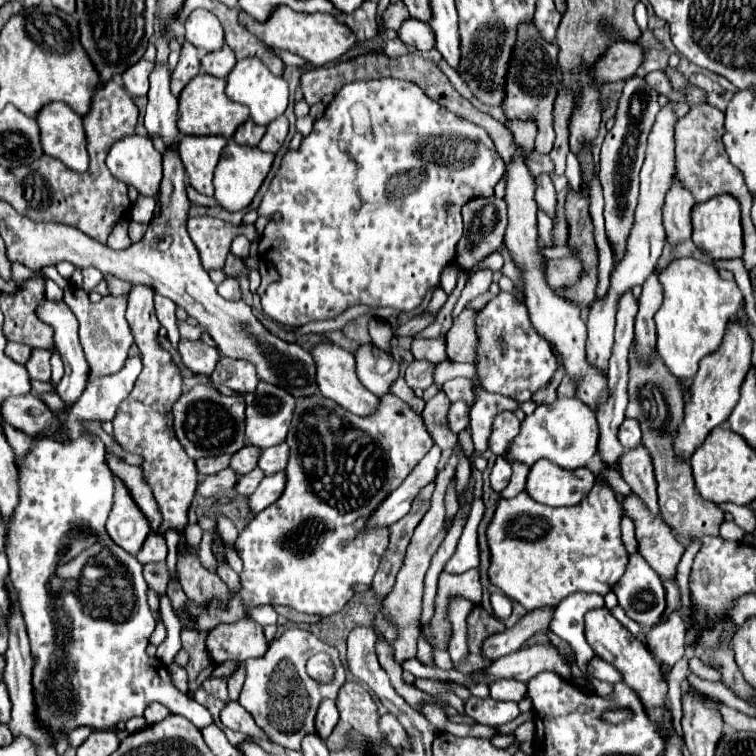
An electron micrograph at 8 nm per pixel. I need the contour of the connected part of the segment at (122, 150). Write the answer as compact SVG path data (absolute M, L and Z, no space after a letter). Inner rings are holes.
M126 136L118 140L106 158L112 176L134 186L142 196L156 196L162 180L162 156L148 136Z

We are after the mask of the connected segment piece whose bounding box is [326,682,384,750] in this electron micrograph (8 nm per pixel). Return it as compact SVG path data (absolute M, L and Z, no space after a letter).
M354 682L344 684L338 692L336 706L340 710L340 720L326 740L326 746L330 750L336 750L340 748L340 744L344 744L348 728L356 728L358 732L364 732L368 740L384 744L384 736L380 736L380 730L376 730L376 720L378 720L376 702L362 684Z

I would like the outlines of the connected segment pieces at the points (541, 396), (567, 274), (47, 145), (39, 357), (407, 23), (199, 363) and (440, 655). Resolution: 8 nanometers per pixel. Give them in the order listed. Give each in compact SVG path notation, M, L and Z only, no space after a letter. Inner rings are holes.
M558 366L556 376L554 376L544 388L540 388L540 392L536 392L536 394L532 396L532 400L534 400L536 404L550 404L550 402L554 402L554 400L556 400L556 388L558 388L558 384L560 384L562 378L564 378L564 368Z
M578 258L548 260L548 284L558 292L574 286L584 276L584 264Z
M50 102L36 116L44 154L62 160L68 168L84 172L88 168L86 138L82 118L66 104Z
M32 350L32 358L26 362L28 374L32 380L50 382L50 350Z
M406 18L402 22L402 26L398 28L398 38L406 44L412 46L420 52L432 50L434 48L434 40L432 40L432 30L428 28L426 22L414 20L414 18Z
M180 340L178 350L182 356L182 362L194 374L210 374L220 360L220 352L204 342L200 342L200 340L196 340L196 342Z
M433 648L433 655L436 666L444 670L450 670L453 668L452 660L447 651L442 651Z

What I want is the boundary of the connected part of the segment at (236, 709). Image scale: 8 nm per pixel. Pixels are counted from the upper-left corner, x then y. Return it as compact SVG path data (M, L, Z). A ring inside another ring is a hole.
M228 702L224 706L224 710L220 712L220 720L224 726L232 728L232 730L238 730L242 734L248 734L252 736L254 740L270 740L266 736L266 732L262 728L258 728L258 724L254 722L254 718L238 704L238 702Z

